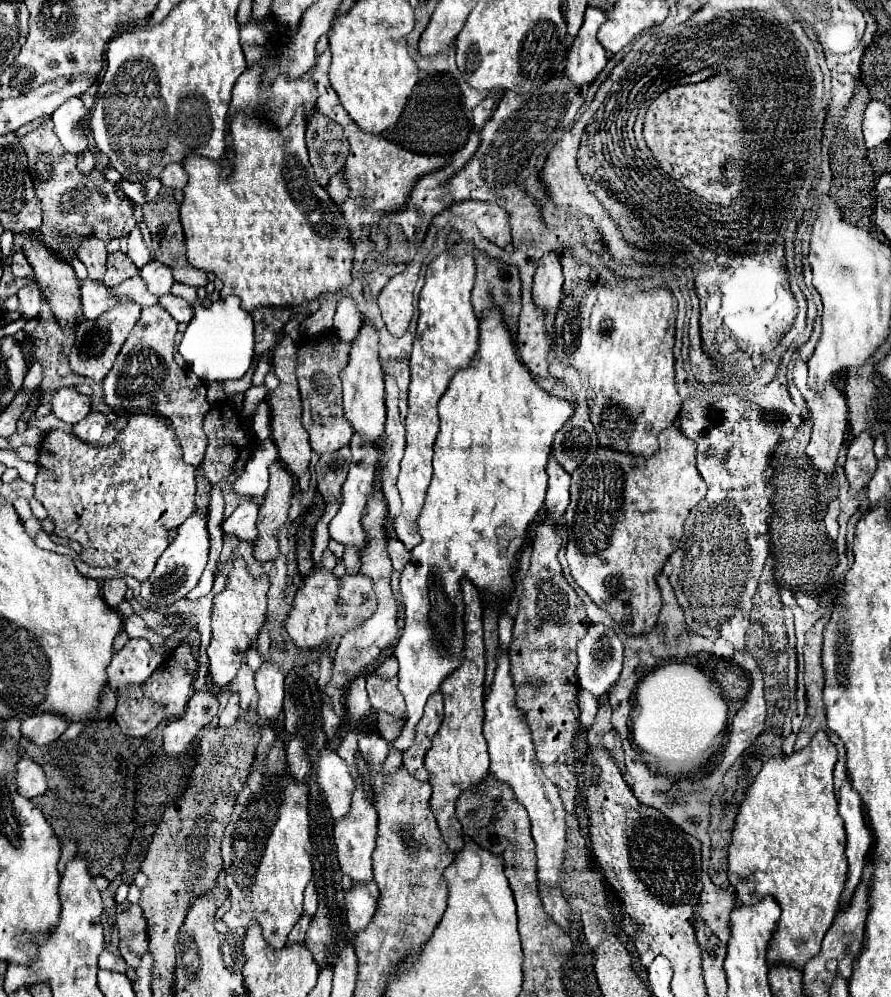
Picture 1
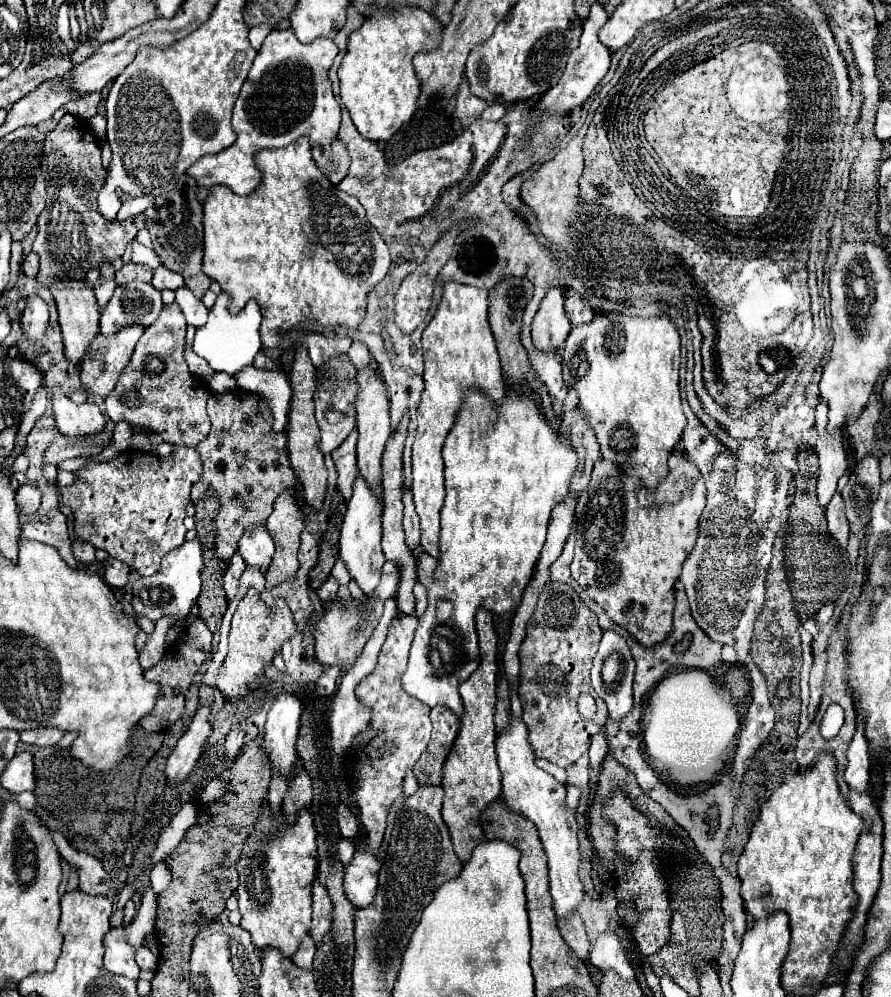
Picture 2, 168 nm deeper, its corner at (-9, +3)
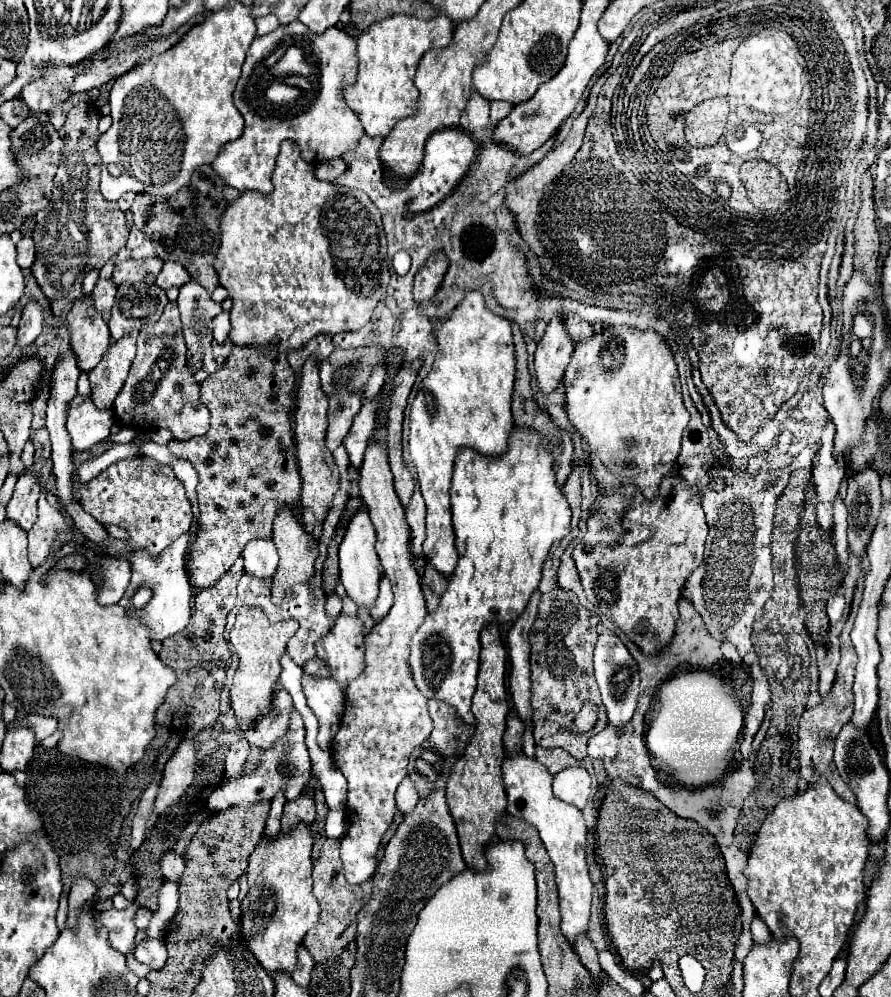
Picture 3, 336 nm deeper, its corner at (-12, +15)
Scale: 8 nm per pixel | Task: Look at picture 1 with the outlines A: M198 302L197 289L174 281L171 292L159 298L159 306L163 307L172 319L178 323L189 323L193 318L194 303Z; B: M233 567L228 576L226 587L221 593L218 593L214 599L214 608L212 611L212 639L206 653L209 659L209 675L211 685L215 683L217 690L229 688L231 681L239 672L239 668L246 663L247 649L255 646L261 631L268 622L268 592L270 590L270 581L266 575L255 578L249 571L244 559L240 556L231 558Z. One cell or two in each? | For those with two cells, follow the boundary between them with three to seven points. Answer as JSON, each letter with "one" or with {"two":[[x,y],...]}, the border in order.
{"A":{"two":[[170,293],[184,298],[192,306]]},"B":"one"}

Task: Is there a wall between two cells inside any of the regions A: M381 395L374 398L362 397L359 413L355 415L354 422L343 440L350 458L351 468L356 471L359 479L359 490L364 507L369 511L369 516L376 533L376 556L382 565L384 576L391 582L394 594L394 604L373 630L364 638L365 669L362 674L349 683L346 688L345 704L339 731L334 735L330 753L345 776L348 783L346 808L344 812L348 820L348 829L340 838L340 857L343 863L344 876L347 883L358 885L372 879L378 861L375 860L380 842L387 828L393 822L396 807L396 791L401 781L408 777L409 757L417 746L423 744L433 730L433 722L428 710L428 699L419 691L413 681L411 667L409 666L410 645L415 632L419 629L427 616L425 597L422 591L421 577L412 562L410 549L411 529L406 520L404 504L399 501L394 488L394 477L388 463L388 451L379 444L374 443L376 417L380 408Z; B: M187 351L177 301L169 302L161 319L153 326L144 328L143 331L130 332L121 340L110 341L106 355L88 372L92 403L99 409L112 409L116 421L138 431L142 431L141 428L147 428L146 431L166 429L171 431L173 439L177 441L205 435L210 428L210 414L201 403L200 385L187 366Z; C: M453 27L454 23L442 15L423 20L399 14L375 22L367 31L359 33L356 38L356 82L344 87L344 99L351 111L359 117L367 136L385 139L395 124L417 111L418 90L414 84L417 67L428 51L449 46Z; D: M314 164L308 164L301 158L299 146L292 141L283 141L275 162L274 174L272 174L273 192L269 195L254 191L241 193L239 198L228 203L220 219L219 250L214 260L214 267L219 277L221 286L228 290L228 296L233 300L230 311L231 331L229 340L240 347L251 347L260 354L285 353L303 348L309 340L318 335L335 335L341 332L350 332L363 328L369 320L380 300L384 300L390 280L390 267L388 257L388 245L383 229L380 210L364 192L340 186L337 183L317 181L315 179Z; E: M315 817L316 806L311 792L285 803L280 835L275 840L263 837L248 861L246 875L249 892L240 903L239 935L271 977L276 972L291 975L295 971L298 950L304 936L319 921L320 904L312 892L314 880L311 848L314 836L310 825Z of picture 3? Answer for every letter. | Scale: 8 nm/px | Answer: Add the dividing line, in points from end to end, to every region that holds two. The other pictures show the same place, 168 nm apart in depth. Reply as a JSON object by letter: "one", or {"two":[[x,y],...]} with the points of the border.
{"A":{"two":[[372,441],[366,448],[361,465],[356,471]]},"B":{"two":[[138,331],[135,341],[135,355],[129,366],[124,383],[112,403],[112,408]]},"C":"one","D":"one","E":{"two":[[309,825],[301,823],[287,834],[280,833]]}}

